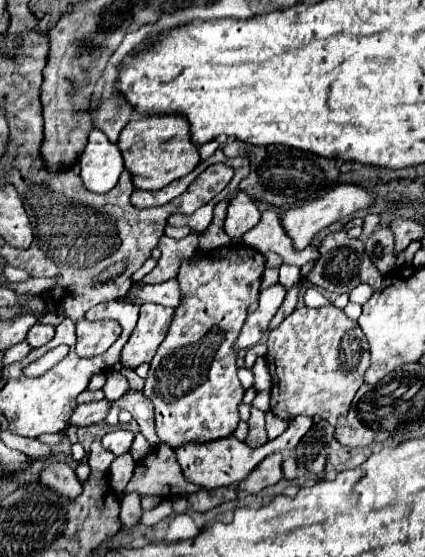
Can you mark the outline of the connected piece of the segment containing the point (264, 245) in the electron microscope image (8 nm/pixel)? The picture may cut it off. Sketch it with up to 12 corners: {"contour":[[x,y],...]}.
{"contour":[[265,210],[259,224],[243,234],[255,250],[277,252],[285,264],[303,268],[319,260],[307,246],[295,252],[281,214]]}

